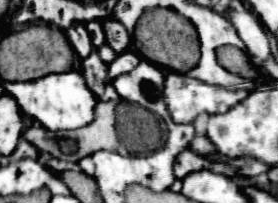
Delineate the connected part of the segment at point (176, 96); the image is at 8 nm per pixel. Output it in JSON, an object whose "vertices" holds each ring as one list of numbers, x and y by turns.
{"vertices":[[168,73,164,77,164,105,174,123,194,125,200,113,226,113,238,101,242,101,246,91,226,91,220,87,206,85,182,73]]}

